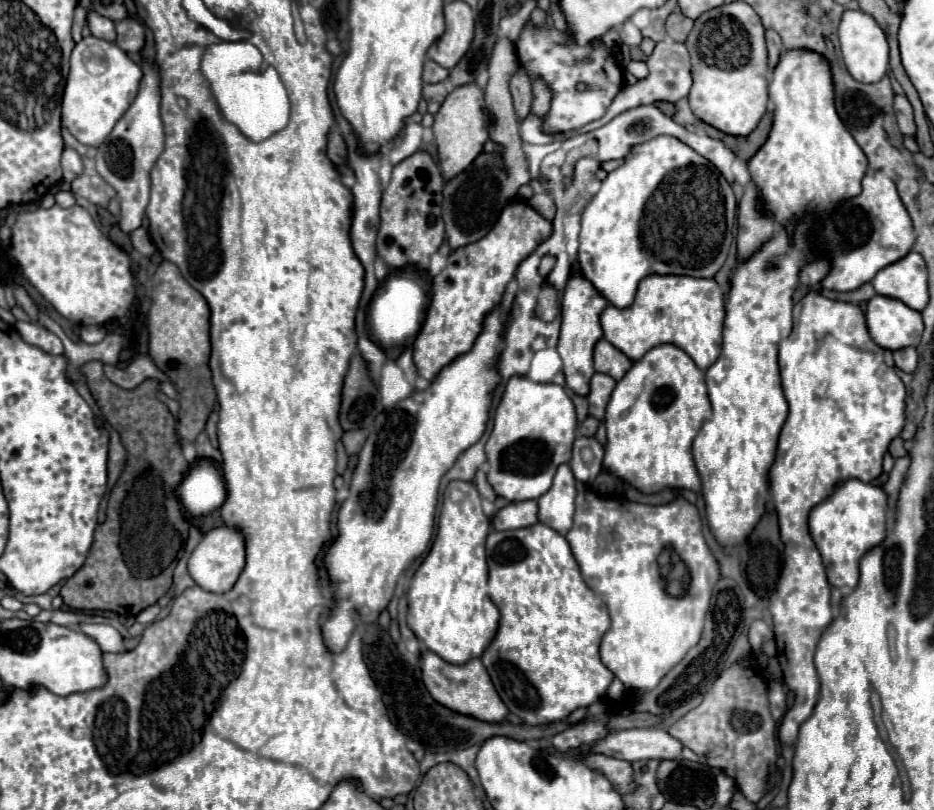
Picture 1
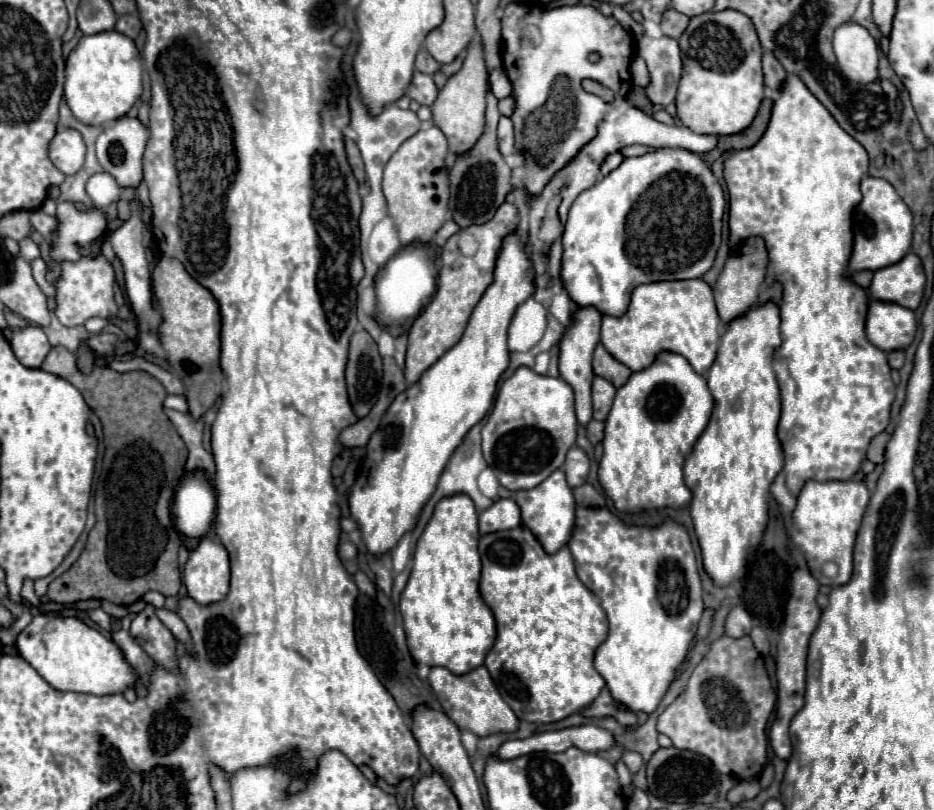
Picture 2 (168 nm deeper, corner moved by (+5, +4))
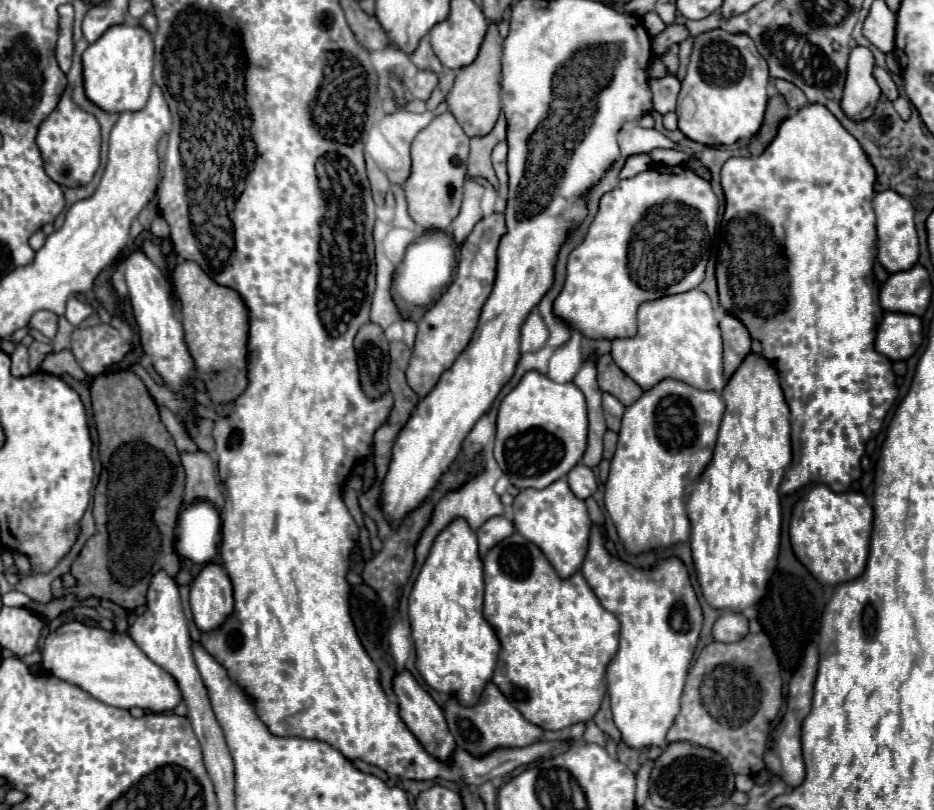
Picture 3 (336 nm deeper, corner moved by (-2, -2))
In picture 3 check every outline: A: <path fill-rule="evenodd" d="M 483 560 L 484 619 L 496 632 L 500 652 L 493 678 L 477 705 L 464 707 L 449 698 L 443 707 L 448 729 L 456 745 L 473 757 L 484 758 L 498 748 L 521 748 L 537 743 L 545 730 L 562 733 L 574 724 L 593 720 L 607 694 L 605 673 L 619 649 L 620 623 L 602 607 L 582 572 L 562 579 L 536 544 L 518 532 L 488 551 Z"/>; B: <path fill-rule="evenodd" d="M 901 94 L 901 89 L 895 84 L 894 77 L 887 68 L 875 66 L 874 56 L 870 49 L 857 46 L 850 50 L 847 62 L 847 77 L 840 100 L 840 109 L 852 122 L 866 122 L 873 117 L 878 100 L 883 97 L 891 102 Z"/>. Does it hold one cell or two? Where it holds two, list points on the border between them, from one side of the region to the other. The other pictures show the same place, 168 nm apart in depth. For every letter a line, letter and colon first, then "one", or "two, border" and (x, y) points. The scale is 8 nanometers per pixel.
A: two, border (490, 682), (526, 719), (545, 729)
B: two, border (875, 66), (871, 74), (880, 89), (882, 97)

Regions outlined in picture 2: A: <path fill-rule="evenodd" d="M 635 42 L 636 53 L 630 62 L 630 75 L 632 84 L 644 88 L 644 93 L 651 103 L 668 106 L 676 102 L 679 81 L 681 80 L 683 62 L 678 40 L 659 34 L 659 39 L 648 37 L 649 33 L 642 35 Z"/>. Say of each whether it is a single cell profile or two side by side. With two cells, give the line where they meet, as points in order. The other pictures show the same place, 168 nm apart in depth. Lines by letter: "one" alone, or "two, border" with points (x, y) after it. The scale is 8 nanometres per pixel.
A: two, border (636, 51), (644, 61), (648, 73), (648, 82), (644, 88)

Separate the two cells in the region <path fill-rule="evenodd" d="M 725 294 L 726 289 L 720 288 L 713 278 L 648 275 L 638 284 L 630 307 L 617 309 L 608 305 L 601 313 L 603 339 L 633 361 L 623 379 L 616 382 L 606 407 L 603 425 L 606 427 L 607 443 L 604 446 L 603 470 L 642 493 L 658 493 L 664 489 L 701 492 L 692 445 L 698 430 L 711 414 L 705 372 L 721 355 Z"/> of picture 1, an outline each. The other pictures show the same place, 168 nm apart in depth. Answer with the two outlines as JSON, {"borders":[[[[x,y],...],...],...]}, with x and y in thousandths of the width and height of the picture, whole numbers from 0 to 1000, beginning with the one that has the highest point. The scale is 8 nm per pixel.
{"borders":[[[[694,340],[683,351],[675,379],[661,381],[651,377],[643,386],[646,419],[678,447],[687,443],[704,426],[724,426],[756,459],[772,438],[777,390],[776,363],[777,357],[771,356],[763,343]]],[[[724,426],[700,428],[687,443],[678,447],[667,468],[660,472],[657,484],[654,485],[646,521],[650,533],[646,580],[687,609],[737,604],[748,610],[751,593],[741,562],[741,549],[747,531],[760,511],[755,458],[747,454],[738,438]]]]}

